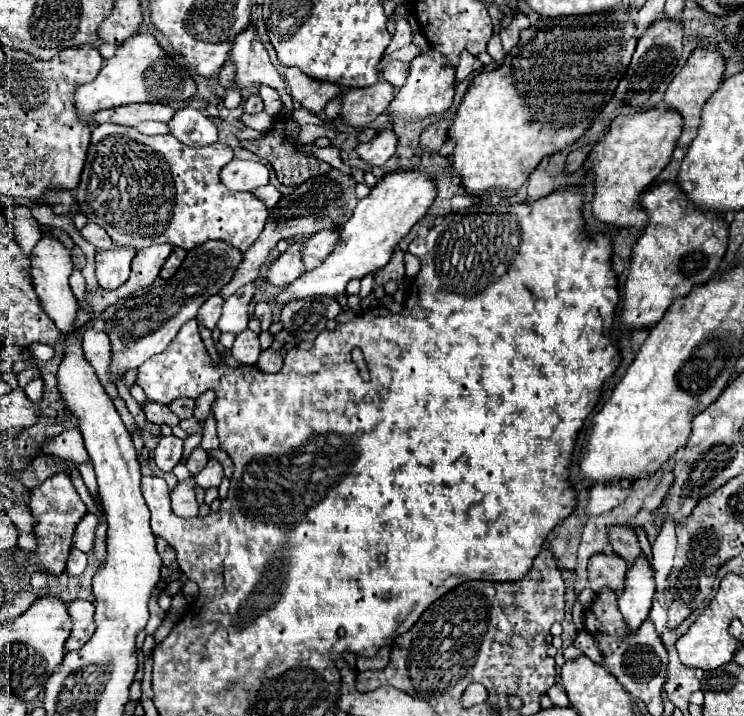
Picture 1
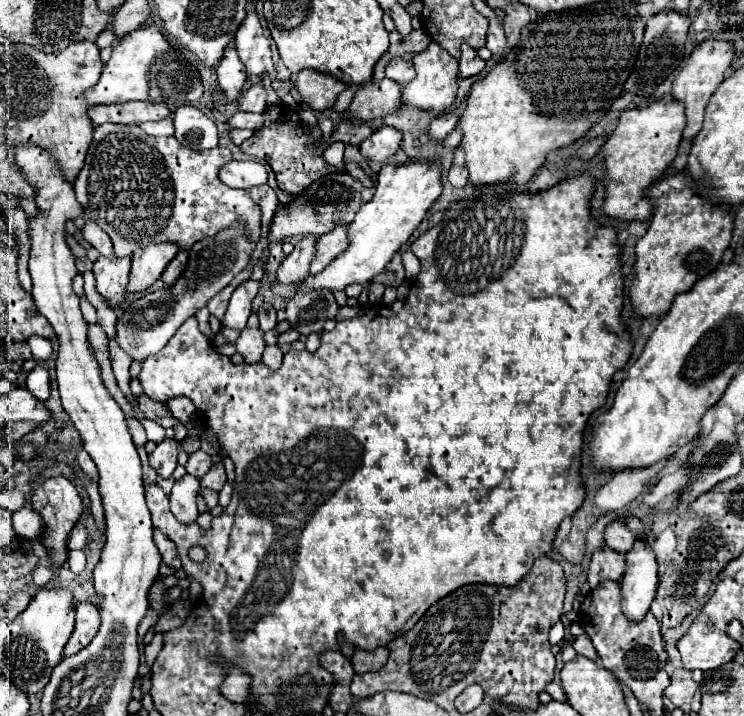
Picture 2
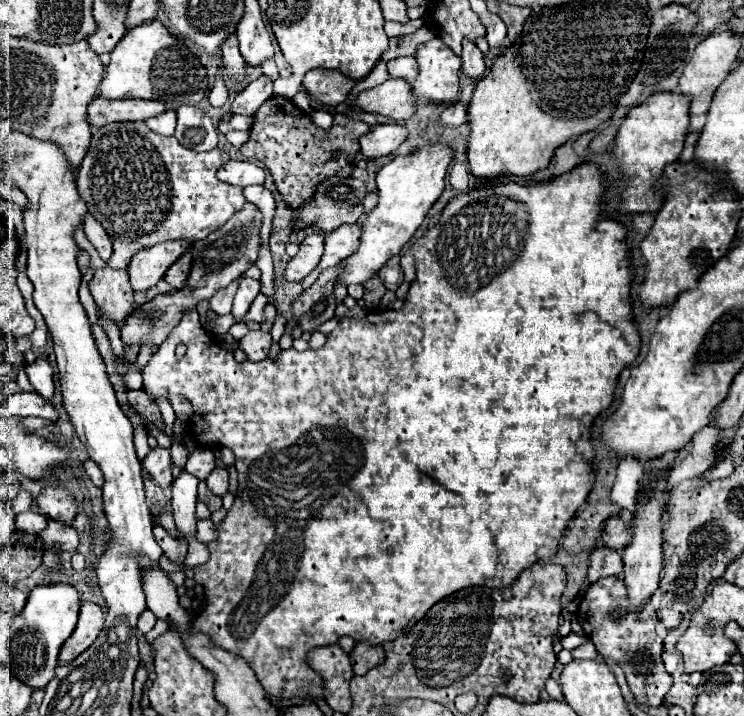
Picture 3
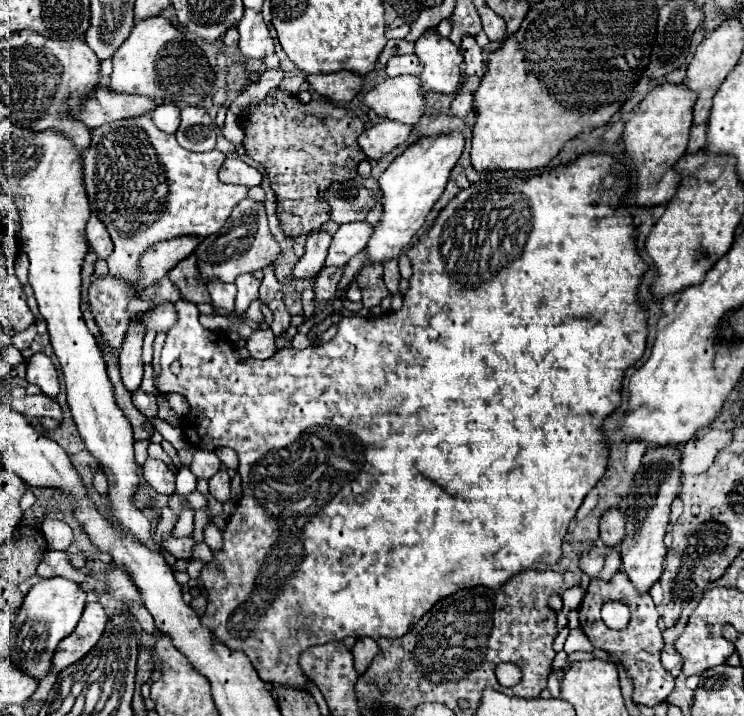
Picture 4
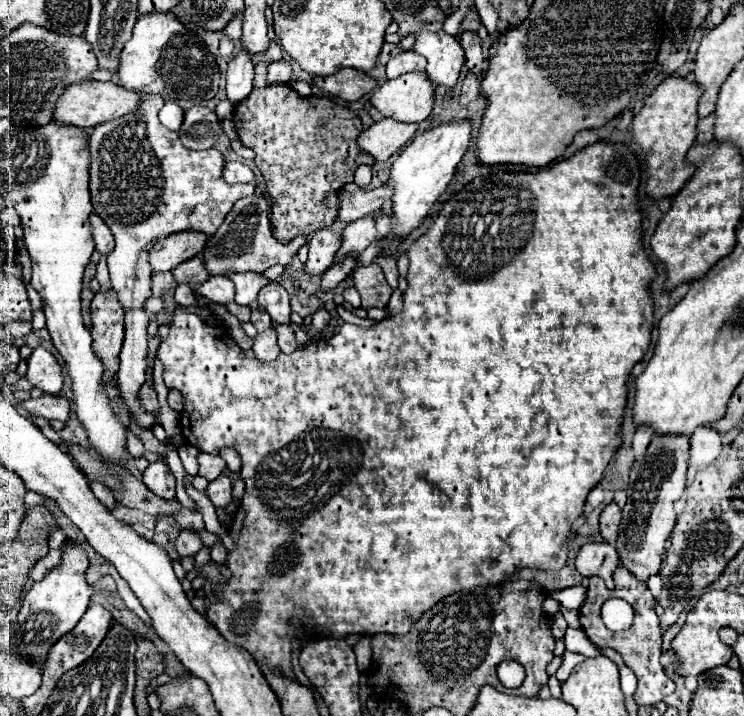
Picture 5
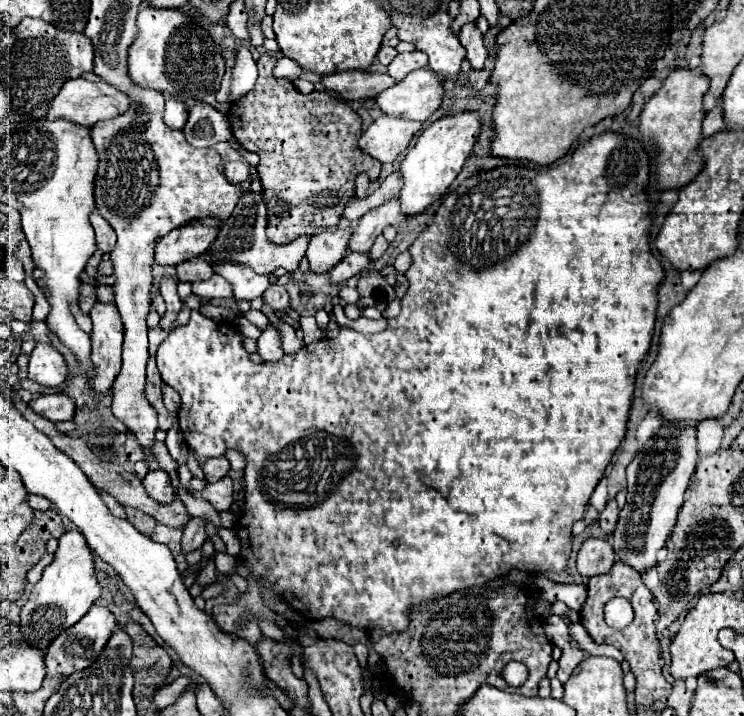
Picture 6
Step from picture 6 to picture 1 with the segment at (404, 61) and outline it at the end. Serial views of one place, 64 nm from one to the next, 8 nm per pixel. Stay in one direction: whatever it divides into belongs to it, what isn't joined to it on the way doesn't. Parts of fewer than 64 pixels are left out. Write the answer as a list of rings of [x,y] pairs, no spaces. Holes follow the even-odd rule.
[[[390,60],[382,70],[382,78],[388,80],[394,88],[400,88],[406,82],[406,74],[408,74],[408,64],[400,60]]]

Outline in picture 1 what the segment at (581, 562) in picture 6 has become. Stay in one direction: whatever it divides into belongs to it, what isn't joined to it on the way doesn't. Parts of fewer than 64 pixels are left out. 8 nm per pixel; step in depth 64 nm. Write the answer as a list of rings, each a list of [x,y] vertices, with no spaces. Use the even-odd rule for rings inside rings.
[[[596,554],[588,562],[590,588],[598,594],[602,588],[612,588],[612,592],[622,592],[626,584],[628,564],[616,554]]]

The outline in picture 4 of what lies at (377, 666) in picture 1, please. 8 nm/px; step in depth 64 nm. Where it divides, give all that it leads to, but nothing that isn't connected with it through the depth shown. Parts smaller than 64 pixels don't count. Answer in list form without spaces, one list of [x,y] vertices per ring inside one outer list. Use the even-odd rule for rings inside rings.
[[[360,638],[356,642],[356,646],[352,648],[352,656],[354,656],[356,672],[364,674],[368,670],[368,666],[374,662],[374,658],[380,656],[380,648],[372,638]]]

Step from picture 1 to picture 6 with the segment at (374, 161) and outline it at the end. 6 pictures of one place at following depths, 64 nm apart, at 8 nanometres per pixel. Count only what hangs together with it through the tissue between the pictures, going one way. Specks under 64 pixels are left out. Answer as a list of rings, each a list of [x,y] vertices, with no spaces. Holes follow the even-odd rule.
[[[382,114],[360,136],[360,148],[380,162],[394,162],[406,150],[412,136],[422,130],[420,122],[408,122]]]

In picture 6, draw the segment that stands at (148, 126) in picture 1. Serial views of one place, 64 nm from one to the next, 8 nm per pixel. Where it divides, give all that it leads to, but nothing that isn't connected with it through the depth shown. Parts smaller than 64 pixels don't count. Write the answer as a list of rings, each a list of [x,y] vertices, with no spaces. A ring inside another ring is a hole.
[[[166,100],[166,110],[164,110],[164,124],[168,124],[170,128],[184,128],[188,118],[188,108],[184,108],[184,104],[180,104],[178,100]]]

